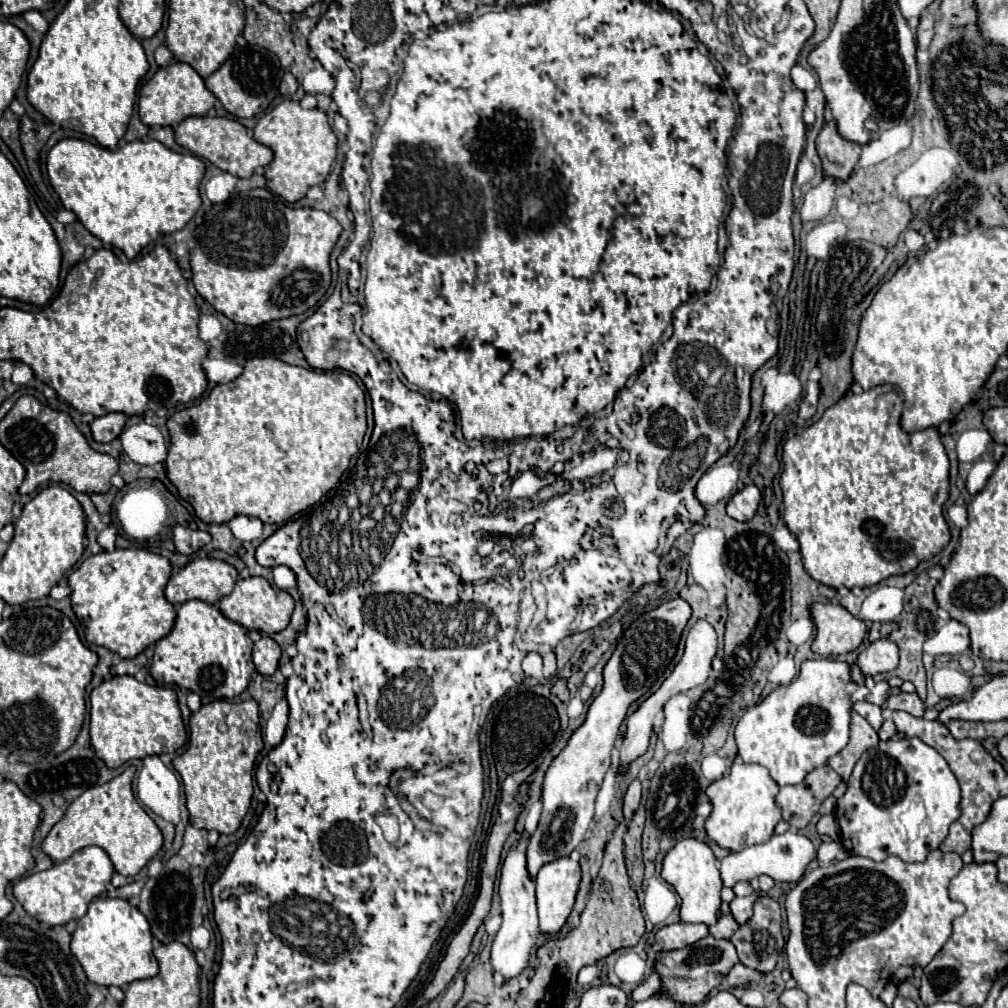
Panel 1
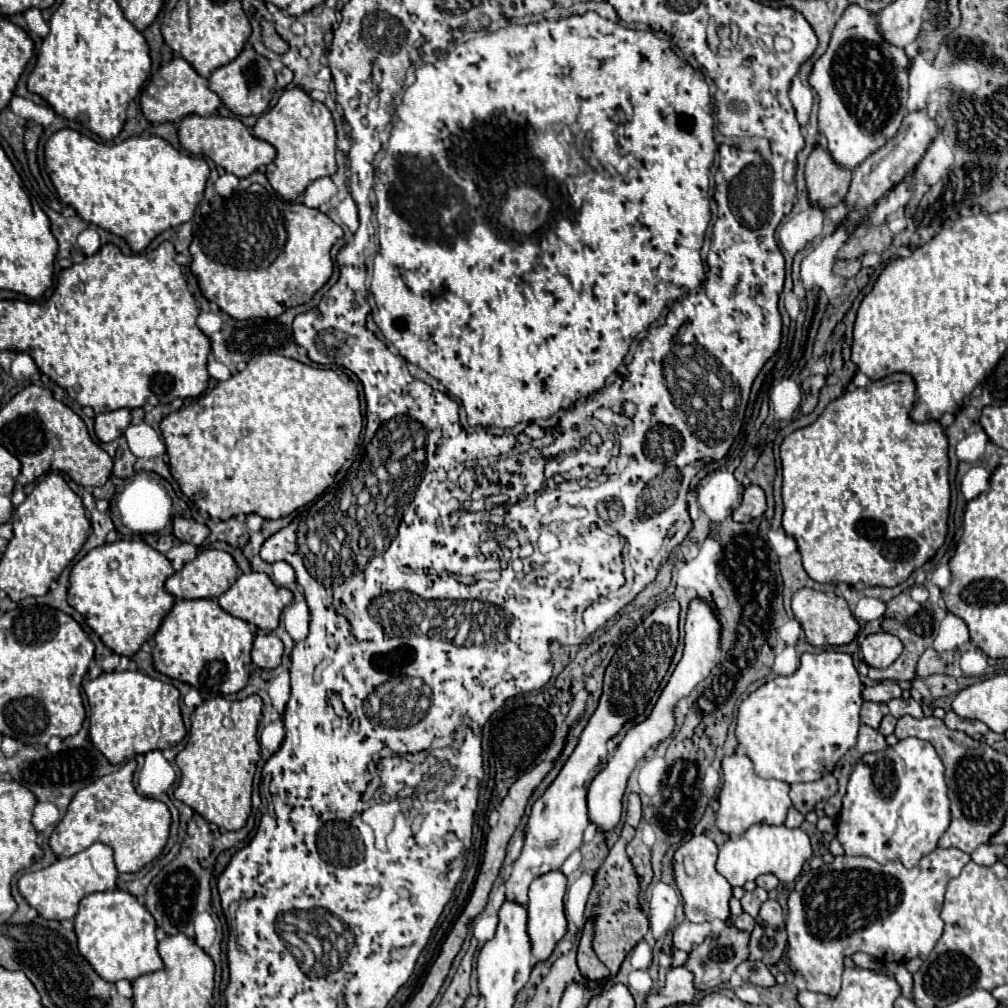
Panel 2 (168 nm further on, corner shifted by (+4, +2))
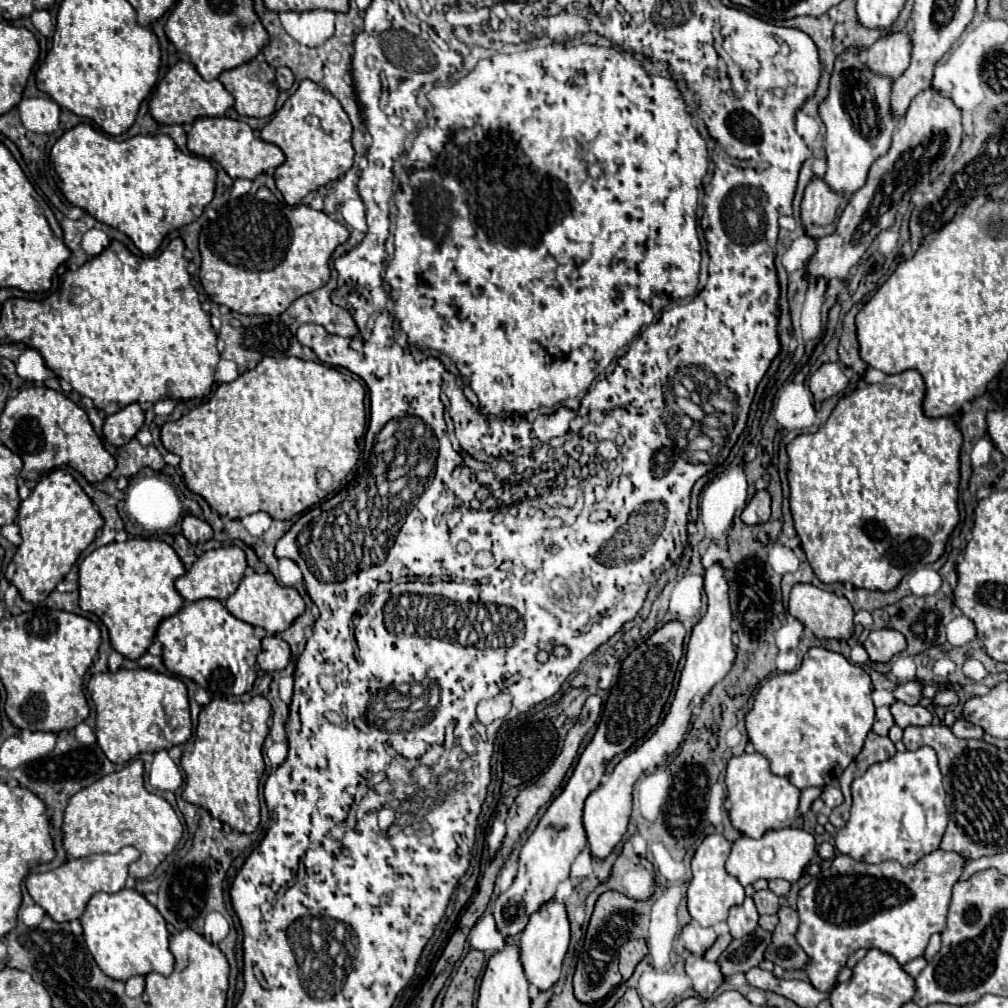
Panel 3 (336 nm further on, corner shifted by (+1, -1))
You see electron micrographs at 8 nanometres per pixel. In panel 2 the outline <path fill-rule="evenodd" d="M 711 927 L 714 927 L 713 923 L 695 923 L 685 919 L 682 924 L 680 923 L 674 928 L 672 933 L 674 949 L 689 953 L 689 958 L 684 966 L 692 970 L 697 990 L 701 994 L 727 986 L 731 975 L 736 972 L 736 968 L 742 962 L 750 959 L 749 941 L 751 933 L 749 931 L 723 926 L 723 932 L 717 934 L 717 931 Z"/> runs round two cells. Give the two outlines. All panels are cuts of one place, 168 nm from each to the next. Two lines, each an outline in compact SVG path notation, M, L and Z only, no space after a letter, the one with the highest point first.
M685 919L673 931L672 944L674 949L684 950L685 952L692 952L694 948L701 945L705 938L714 932L713 923L703 922L695 923L689 919Z
M723 926L722 929L723 932L717 934L717 931L714 931L708 938L705 938L701 945L689 952L689 958L684 965L692 970L697 990L701 994L727 986L731 975L736 972L736 968L742 962L750 959L749 941L751 933L734 927Z

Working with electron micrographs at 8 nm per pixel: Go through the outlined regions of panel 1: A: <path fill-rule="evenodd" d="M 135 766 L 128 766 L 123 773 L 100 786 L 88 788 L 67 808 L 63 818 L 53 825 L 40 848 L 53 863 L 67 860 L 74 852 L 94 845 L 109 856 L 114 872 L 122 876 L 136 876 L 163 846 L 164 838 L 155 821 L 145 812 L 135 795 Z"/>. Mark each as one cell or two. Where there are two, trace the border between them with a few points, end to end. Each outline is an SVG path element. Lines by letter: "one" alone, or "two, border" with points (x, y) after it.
A: one

